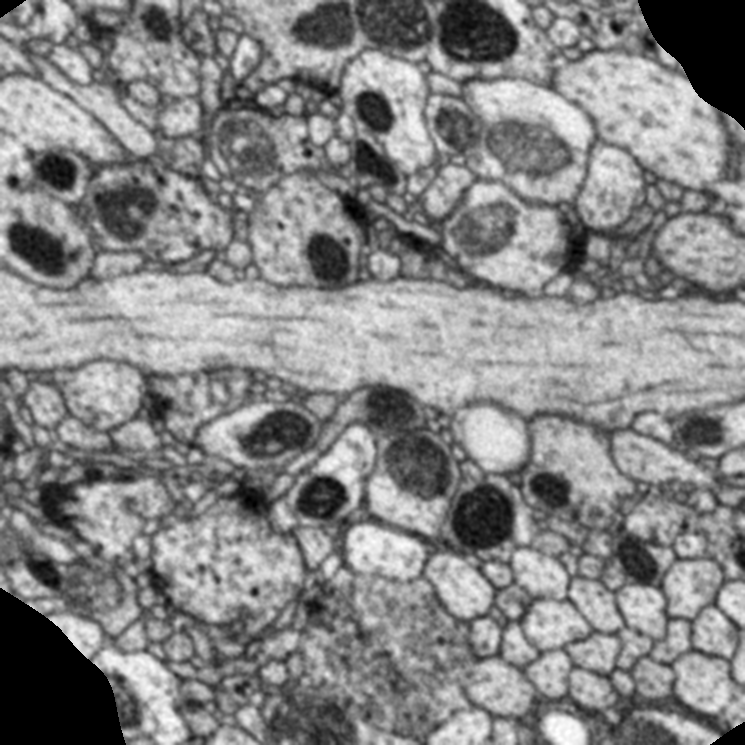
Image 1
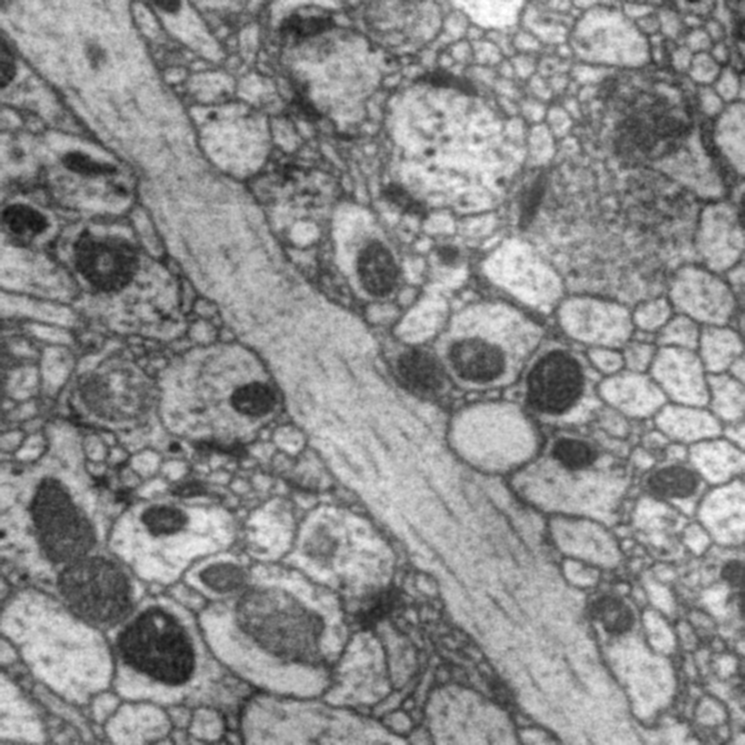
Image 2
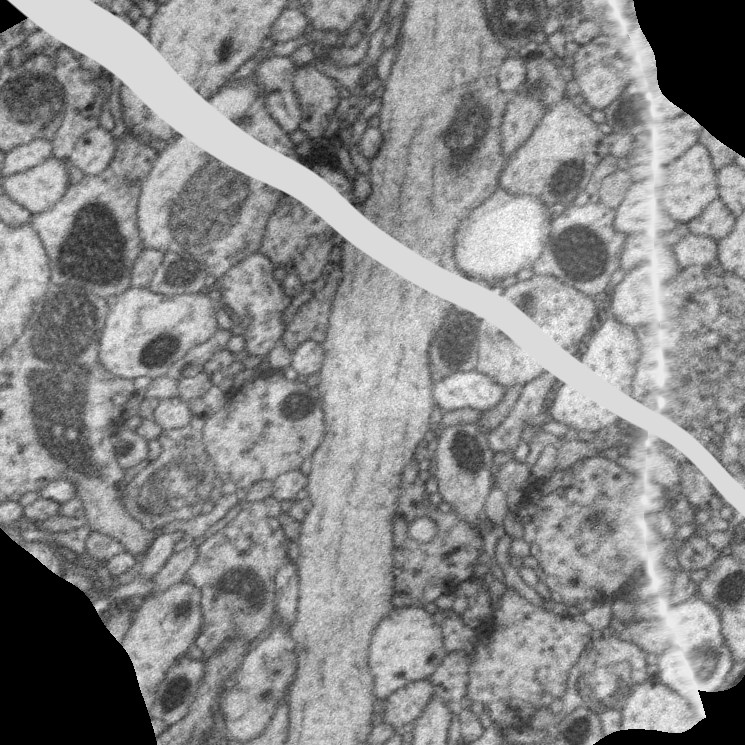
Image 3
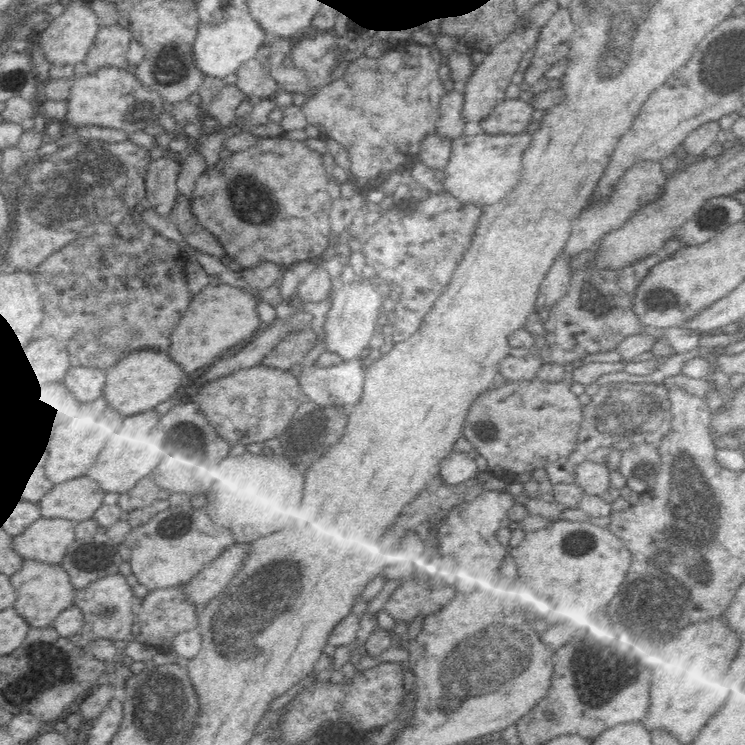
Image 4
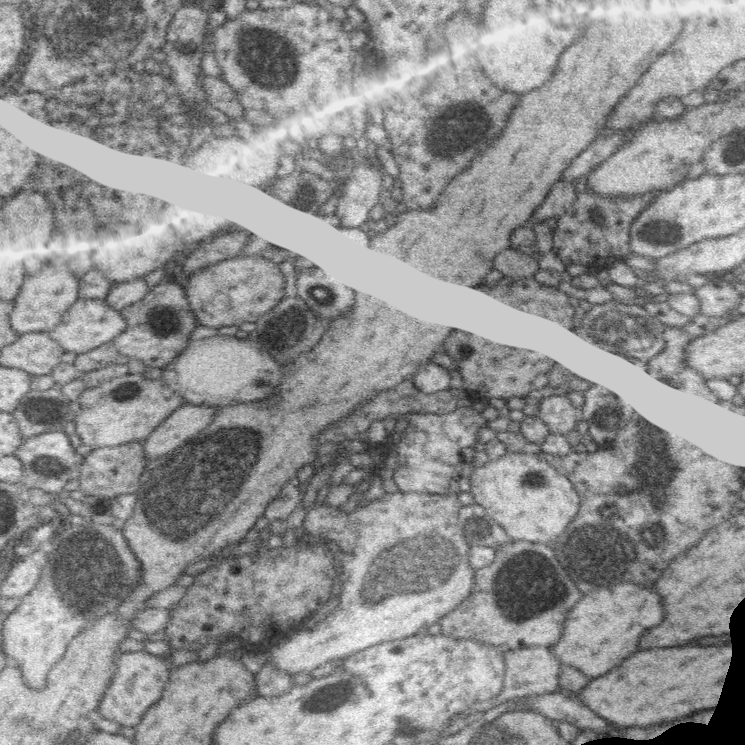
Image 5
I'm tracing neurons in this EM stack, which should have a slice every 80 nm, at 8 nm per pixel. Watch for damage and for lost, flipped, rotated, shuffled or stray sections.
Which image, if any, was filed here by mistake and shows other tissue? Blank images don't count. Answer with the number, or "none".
none

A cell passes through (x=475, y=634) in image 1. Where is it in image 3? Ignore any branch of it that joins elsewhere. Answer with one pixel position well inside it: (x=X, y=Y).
(x=693, y=250)

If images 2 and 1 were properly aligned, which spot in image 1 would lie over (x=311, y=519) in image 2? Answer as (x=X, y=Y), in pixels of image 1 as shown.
(x=459, y=240)

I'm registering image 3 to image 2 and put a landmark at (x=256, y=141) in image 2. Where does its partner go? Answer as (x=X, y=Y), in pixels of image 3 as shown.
(x=424, y=632)

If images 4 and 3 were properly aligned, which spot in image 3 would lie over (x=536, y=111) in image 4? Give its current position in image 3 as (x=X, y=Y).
(x=380, y=723)

